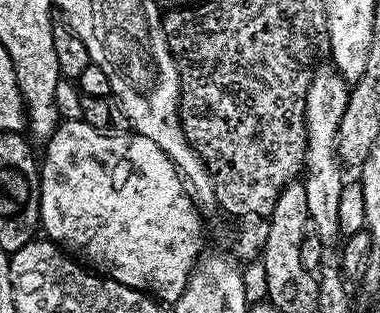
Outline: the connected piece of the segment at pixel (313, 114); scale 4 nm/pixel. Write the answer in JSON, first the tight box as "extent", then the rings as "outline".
{"extent":[304,65,350,245],"outline":[[[326,65],[310,76],[310,88],[306,94],[306,166],[304,182],[308,193],[308,213],[320,241],[324,245],[339,242],[340,193],[344,182],[344,168],[338,157],[338,130],[344,117],[344,109],[350,100],[350,90],[345,79],[333,66]]]}

